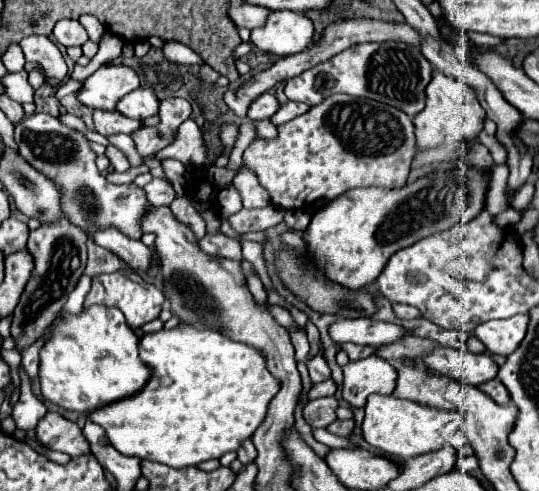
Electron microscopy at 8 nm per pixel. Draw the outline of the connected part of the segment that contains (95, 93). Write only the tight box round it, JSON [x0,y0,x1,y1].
[79,65,139,109]

